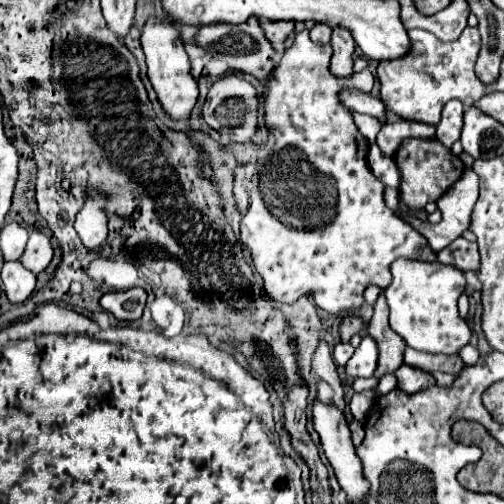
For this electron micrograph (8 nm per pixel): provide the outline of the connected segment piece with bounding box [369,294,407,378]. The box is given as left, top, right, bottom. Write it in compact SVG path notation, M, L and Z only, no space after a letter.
M379 294L375 302L375 314L369 322L369 334L377 340L379 346L379 366L375 376L381 378L383 374L389 374L403 364L403 352L407 348L405 340L401 340L401 336L397 336L389 328L389 306L383 294Z

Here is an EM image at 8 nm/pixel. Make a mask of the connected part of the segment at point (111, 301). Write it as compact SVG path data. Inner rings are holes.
M129 288L121 292L107 292L101 296L101 308L109 310L117 320L139 320L147 302L147 292L143 288Z

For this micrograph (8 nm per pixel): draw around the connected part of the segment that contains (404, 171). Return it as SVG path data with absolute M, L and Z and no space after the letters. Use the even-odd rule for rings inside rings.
M407 138L401 142L393 158L401 172L401 202L411 210L421 210L427 202L437 202L463 176L465 170L461 158L453 156L451 150L445 148L437 138Z

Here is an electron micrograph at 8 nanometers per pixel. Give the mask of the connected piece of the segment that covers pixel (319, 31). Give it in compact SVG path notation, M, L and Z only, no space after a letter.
M315 24L311 28L311 40L315 44L329 44L331 42L331 32L333 30L327 24Z

